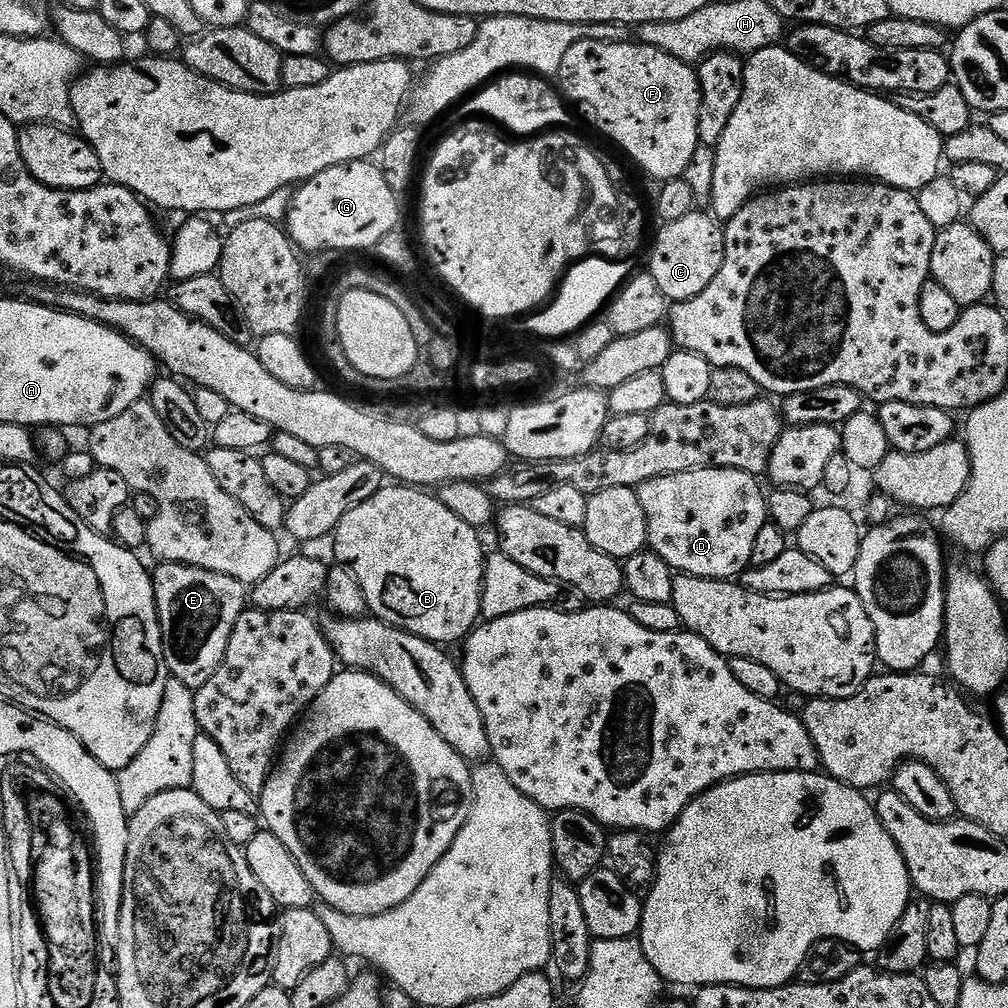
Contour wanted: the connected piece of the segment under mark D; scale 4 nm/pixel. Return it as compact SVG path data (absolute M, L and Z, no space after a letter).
M695 468L670 474L669 476L658 476L643 480L636 488L638 502L642 504L642 514L646 518L646 530L648 531L648 548L663 558L677 573L685 576L697 576L698 578L710 578L711 580L732 580L737 574L749 567L754 550L754 538L758 538L758 530L762 530L764 524L769 523L768 501L765 489L760 489L761 481L755 476L746 474L742 470L730 470L729 468Z

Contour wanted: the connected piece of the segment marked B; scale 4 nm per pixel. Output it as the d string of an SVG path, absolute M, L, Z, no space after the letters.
M385 486L378 490L378 494L374 494L366 502L356 504L347 514L340 519L334 533L334 541L336 540L336 556L341 565L349 568L354 574L354 578L358 582L358 586L362 590L362 594L368 603L368 612L377 620L384 620L387 624L393 624L395 628L405 628L410 634L421 636L424 640L429 640L432 644L441 646L449 646L455 640L461 641L473 628L476 627L481 619L480 611L480 595L484 589L484 562L486 559L486 551L484 552L484 544L480 541L481 533L477 529L472 528L466 522L462 522L462 518L458 518L458 514L454 514L454 510L446 510L446 506L442 506L439 495L430 493L428 490L421 490L416 486Z

